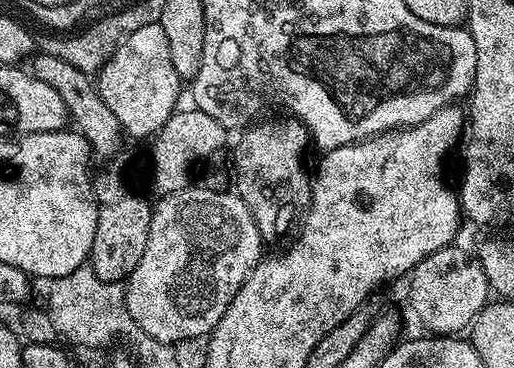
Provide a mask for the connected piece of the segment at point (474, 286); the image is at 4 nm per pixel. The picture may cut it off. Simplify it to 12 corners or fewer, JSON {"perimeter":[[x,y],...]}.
{"perimeter":[[458,246],[407,279],[417,320],[436,336],[467,331],[490,301],[482,264]]}

